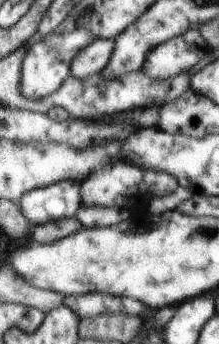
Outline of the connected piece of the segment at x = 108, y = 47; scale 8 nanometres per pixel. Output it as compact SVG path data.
M96 39L85 43L84 49L71 63L73 77L84 79L90 75L102 74L113 58L117 41L115 39Z

